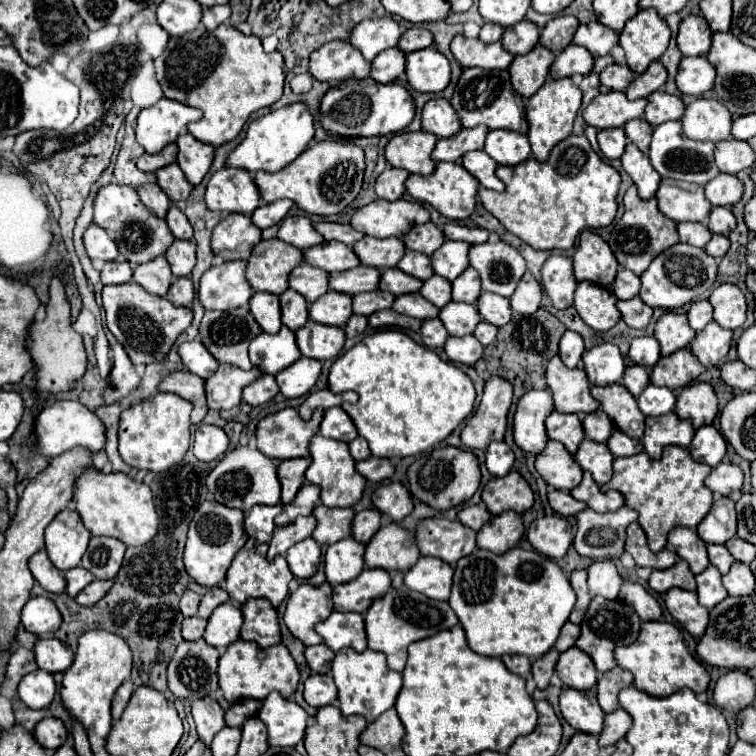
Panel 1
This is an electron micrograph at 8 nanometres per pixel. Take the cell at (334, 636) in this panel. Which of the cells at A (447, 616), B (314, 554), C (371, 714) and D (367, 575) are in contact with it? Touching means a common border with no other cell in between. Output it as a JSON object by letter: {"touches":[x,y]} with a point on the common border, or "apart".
{"A":{"touches":[365,631]},"B":"apart","C":{"touches":[351,648]},"D":{"touches":[349,611]}}

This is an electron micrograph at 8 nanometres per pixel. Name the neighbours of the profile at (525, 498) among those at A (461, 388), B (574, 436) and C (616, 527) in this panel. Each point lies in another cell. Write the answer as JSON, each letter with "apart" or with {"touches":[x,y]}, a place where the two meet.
{"A":"apart","B":"apart","C":"apart"}

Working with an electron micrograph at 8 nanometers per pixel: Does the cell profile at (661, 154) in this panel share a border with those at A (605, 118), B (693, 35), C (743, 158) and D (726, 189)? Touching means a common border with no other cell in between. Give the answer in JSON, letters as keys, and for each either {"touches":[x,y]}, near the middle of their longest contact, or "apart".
{"A":"apart","B":"apart","C":{"touches":[714,158]},"D":{"touches":[710,179]}}

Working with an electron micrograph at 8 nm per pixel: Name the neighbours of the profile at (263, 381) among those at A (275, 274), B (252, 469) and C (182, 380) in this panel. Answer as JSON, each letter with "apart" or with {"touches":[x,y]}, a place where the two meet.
{"A":"apart","B":"apart","C":"apart"}

